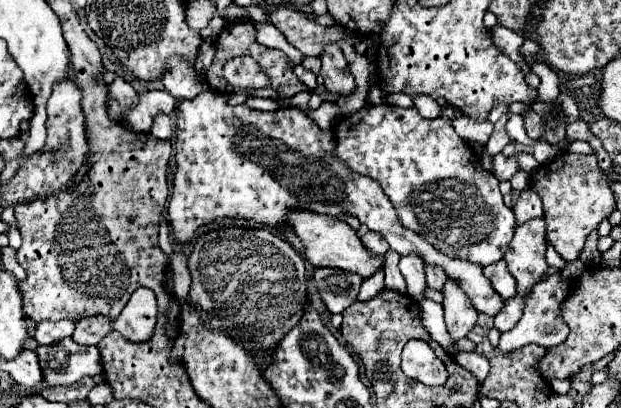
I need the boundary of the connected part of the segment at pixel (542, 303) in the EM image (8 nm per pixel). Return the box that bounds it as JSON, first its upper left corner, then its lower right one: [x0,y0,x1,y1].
[498,275,570,353]

